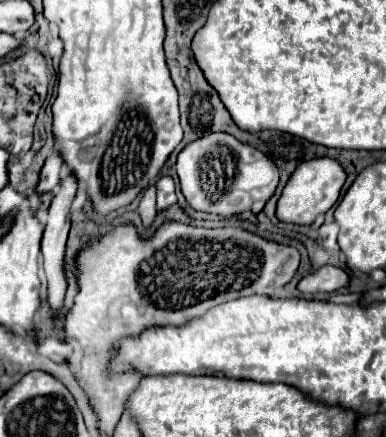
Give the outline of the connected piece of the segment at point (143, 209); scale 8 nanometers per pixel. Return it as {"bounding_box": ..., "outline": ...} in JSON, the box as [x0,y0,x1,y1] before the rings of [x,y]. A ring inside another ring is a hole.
{"bounding_box":[138,185,156,227],"outline":[[[150,185],[144,189],[142,193],[142,199],[140,199],[140,205],[138,205],[138,213],[144,221],[144,225],[148,227],[156,215],[156,187]]]}

